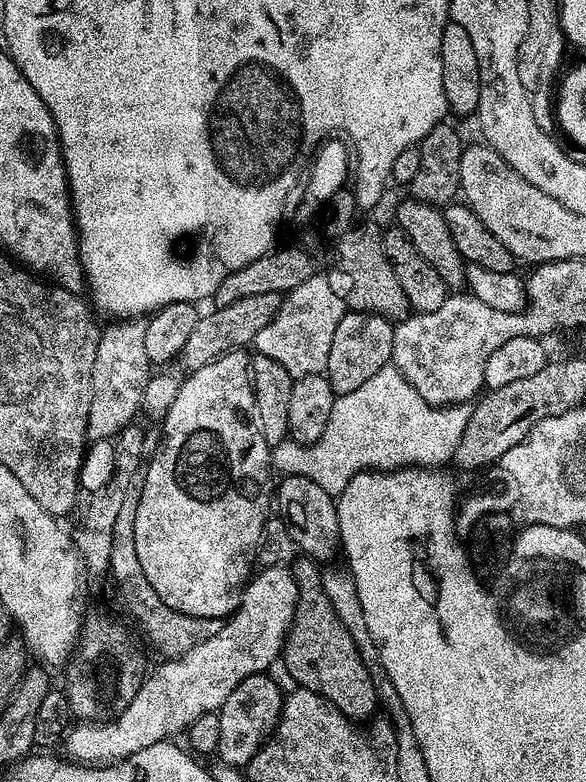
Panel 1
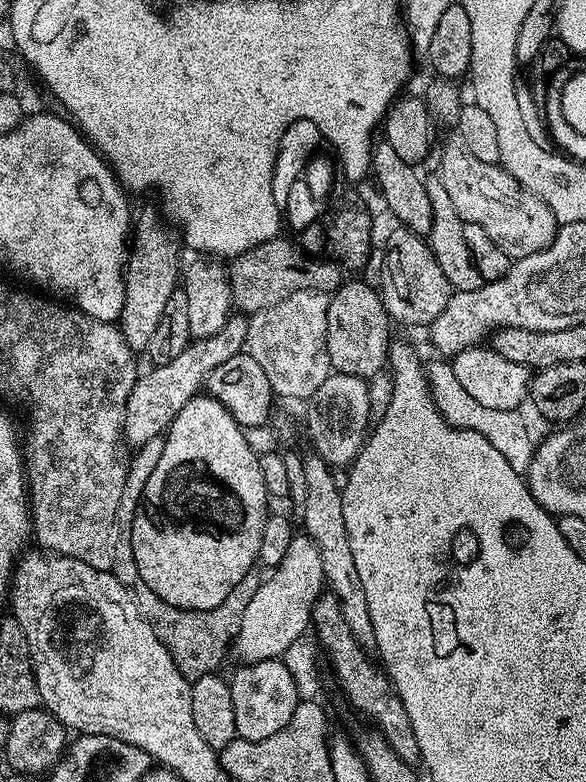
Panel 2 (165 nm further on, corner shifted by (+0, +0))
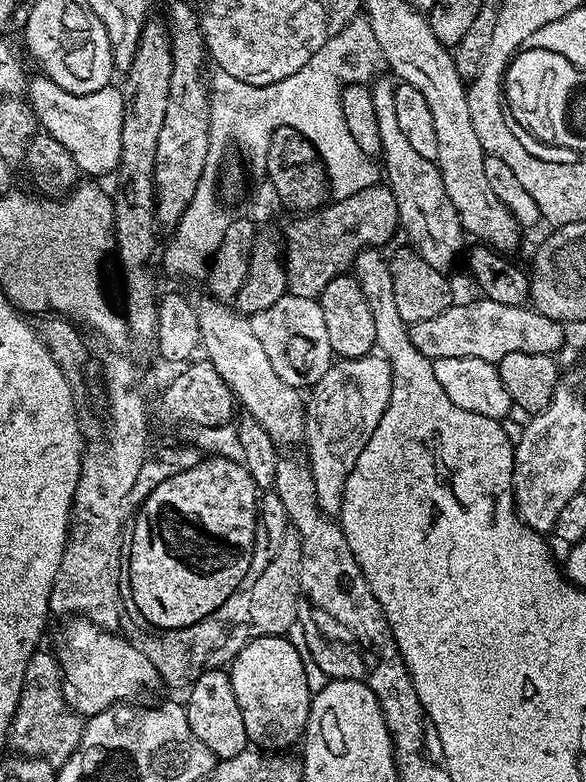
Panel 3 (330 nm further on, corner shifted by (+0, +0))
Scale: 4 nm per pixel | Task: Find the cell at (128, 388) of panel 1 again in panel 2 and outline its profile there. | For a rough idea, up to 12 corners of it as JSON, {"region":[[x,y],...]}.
{"region":[[144,208],[124,262],[118,327],[147,349],[178,290],[173,229]]}

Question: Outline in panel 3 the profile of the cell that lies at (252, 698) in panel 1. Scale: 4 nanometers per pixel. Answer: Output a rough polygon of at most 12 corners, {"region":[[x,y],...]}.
{"region":[[256,636],[230,675],[249,741],[288,750],[313,694],[305,657]]}

